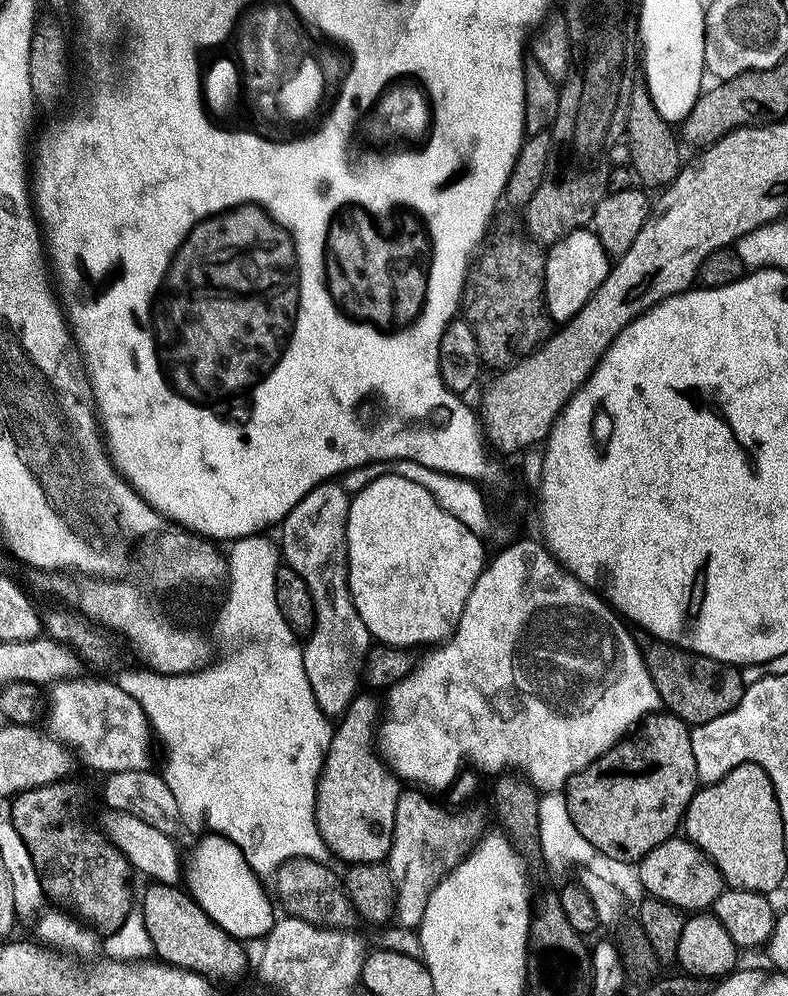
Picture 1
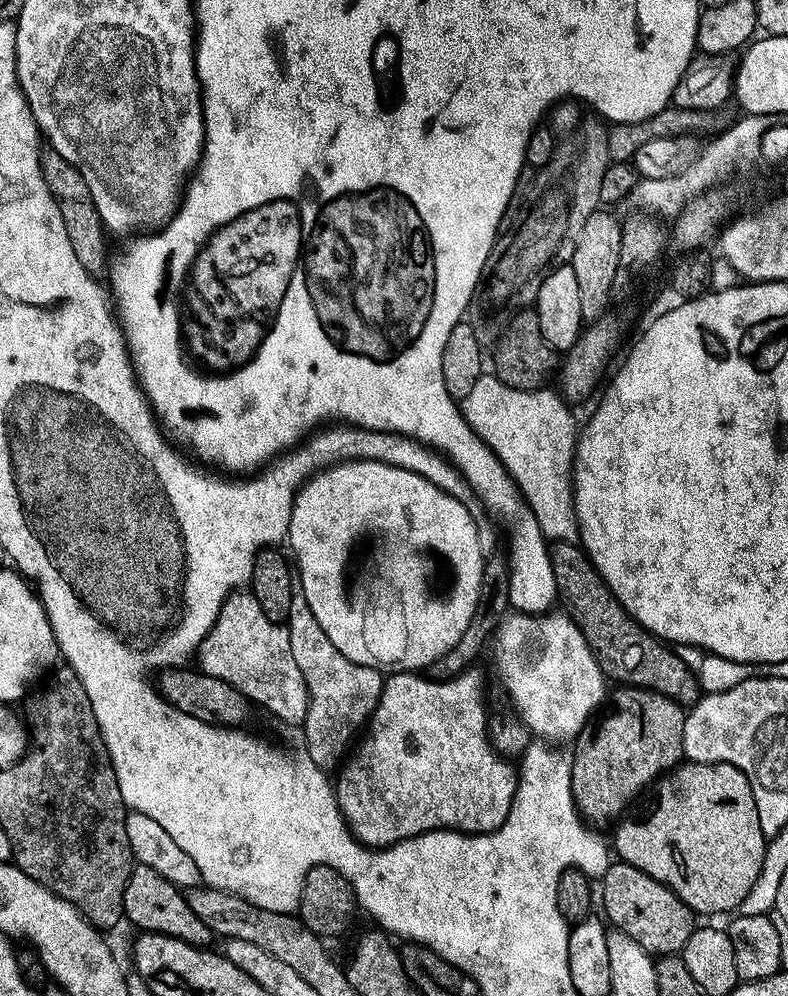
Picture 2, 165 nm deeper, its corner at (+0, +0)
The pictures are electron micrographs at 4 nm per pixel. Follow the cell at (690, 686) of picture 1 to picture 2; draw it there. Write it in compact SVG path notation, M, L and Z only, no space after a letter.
M555 541L549 552L557 595L570 608L569 613L582 629L605 677L618 684L653 689L679 701L684 708L696 704L702 689L693 667L629 615L597 574L583 549L573 541Z

